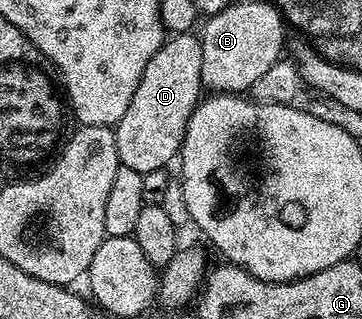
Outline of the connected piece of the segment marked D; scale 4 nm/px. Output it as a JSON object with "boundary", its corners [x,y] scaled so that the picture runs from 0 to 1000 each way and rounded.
{"boundary":[[[536,100],[464,113],[453,125],[450,144],[434,160],[434,172],[423,172],[423,185],[412,185],[412,197],[390,235],[390,260],[356,323],[356,348],[345,348],[345,361],[334,361],[326,392],[315,395],[331,520],[390,545],[461,530],[470,505],[475,502],[475,514],[497,489],[517,389],[539,332],[550,326],[561,288],[552,119]]]}

